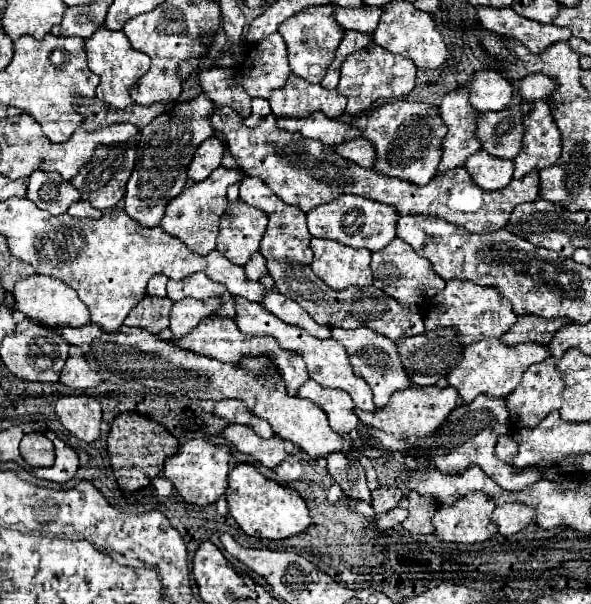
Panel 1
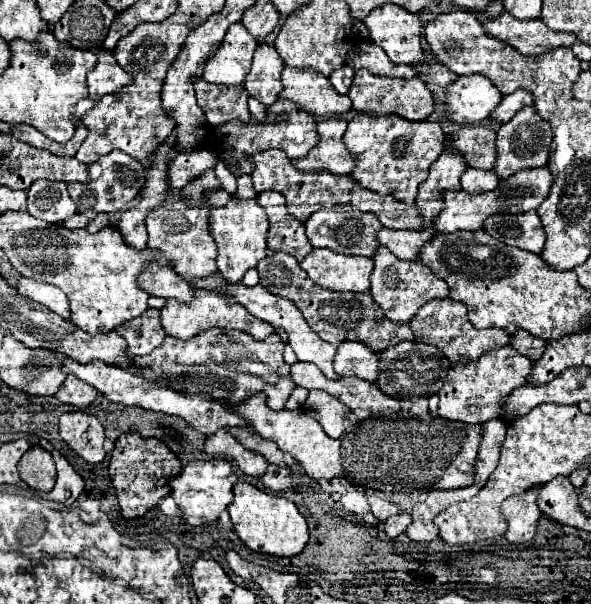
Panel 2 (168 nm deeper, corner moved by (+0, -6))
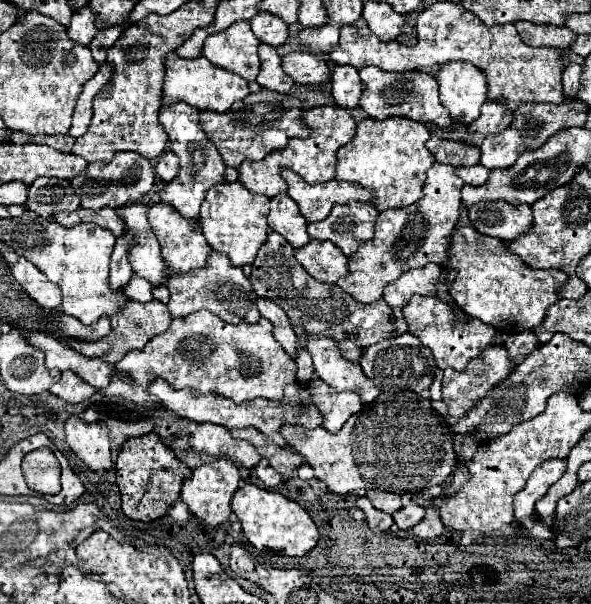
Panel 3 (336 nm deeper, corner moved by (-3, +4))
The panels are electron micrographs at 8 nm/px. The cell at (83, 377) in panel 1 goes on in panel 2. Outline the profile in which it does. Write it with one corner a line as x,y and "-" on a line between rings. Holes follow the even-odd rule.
74,374
66,376
64,384
56,392
56,398
62,404
72,404
76,408
86,408
90,402
94,402
98,396
98,390
94,390
90,384
82,382
80,378
74,378

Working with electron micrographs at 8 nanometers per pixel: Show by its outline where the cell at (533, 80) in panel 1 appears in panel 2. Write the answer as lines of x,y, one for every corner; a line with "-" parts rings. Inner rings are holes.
520,88
516,92
512,92
510,96
504,96
500,106
496,106
496,110
494,110
494,114
490,118
498,120
498,122
508,122
518,110
522,110
524,106
530,106
530,104
534,104
532,94
528,90

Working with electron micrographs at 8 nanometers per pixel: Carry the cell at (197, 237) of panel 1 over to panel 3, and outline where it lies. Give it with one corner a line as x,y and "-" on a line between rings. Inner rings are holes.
153,204
149,208
149,222
161,244
161,256
167,262
167,272
189,272
195,268
203,268
207,264
207,256
211,248
207,240
203,238
201,226
197,222
189,222
183,216
177,216
173,208
163,206
163,204

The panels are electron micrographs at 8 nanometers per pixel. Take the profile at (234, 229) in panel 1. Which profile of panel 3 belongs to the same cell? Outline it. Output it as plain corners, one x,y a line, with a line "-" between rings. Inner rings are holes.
221,182
209,188
209,192
205,194
199,222
201,222
205,240
213,250
227,254
231,264
245,266
245,264
253,264
257,250
267,240
267,232
269,232
267,214
269,214
269,198
251,194
239,182
233,182
233,184

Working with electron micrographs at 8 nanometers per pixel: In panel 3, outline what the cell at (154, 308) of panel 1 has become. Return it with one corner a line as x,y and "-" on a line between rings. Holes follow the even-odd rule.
151,300
151,302
145,302
145,304
141,304
141,302
127,302
117,314
111,316
111,332
105,338
95,340
95,342
73,340
73,338
65,338
61,334
55,334
55,338
59,338
59,342
67,344
69,348
73,348
75,352
83,354
85,358
101,358
101,360
105,360
109,364
115,364
127,352
145,348
145,344
153,336
165,332
169,328
169,324
171,324
171,314
169,314
169,310
167,310
167,306
163,302
159,302
159,300

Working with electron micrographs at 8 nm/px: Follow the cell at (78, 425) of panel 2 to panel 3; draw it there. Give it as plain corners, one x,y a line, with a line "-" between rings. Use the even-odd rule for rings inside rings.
69,418
65,424
65,440
89,470
105,472
113,466
107,426
103,422
87,424
79,418

